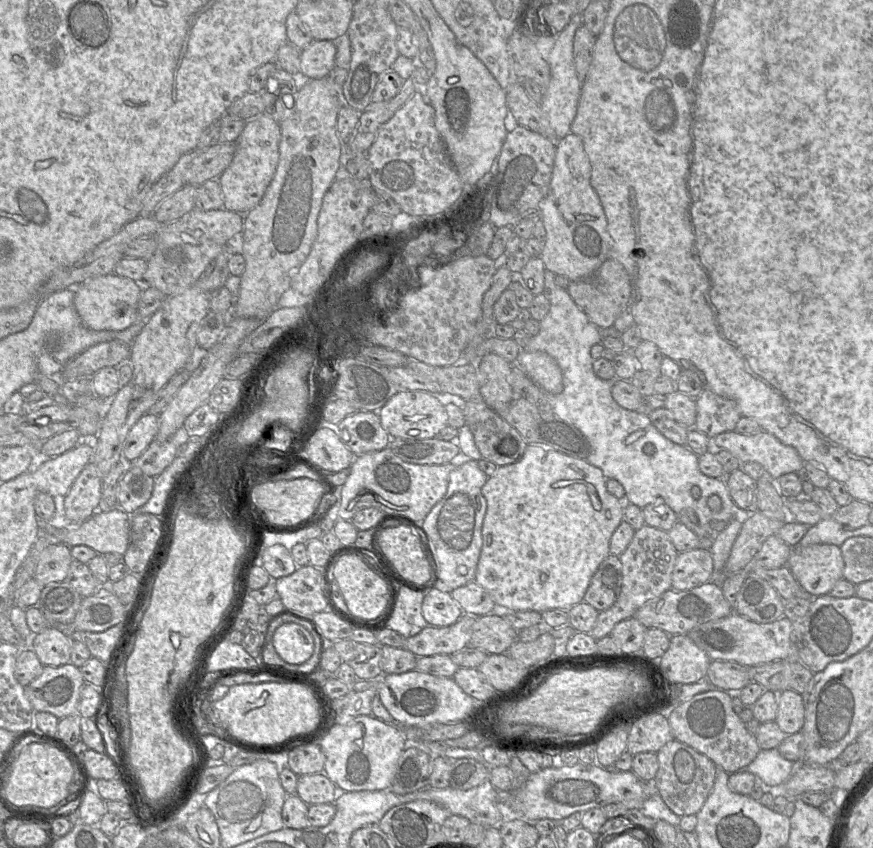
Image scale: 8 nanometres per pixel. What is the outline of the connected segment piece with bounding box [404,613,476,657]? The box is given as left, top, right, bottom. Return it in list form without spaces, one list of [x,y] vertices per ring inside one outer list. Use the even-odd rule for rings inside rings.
[[[465,614],[454,624],[444,627],[427,625],[418,634],[405,639],[405,647],[417,657],[451,655],[469,644],[475,616]]]

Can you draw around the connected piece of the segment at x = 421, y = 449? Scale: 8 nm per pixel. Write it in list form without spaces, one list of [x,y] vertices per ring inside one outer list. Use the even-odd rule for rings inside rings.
[[[436,437],[427,439],[390,438],[387,447],[403,461],[419,465],[441,465],[457,462],[462,458],[456,441],[444,441]]]

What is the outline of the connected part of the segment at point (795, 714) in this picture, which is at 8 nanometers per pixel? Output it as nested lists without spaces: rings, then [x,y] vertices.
[[[787,689],[778,693],[778,711],[775,722],[787,735],[800,732],[805,719],[802,694]]]

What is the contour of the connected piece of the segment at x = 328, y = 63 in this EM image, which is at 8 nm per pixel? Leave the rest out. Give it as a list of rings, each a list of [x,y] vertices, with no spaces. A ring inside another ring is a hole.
[[[313,40],[300,55],[300,72],[310,79],[328,77],[335,67],[336,46],[330,40]]]

